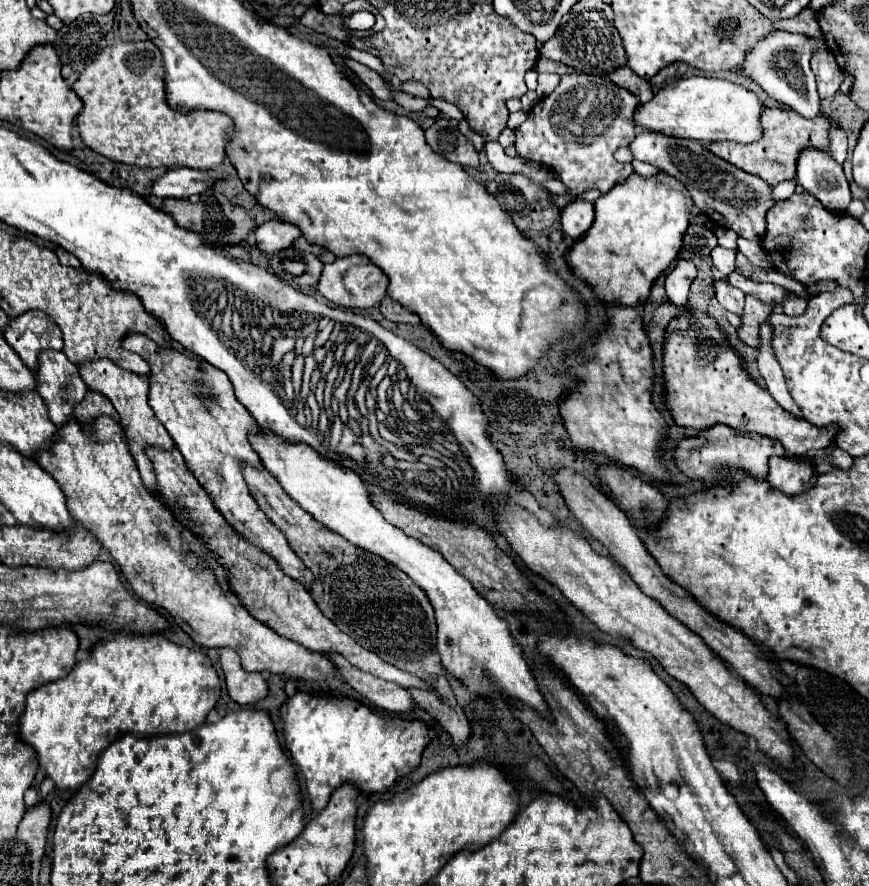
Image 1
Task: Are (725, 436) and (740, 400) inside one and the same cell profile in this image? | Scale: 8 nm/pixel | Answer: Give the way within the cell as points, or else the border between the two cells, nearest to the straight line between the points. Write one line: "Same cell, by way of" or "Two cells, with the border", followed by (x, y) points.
Two cells, with the border (690, 433), (705, 432), (712, 426), (716, 426), (716, 424), (723, 424), (741, 433), (753, 432), (782, 443)

